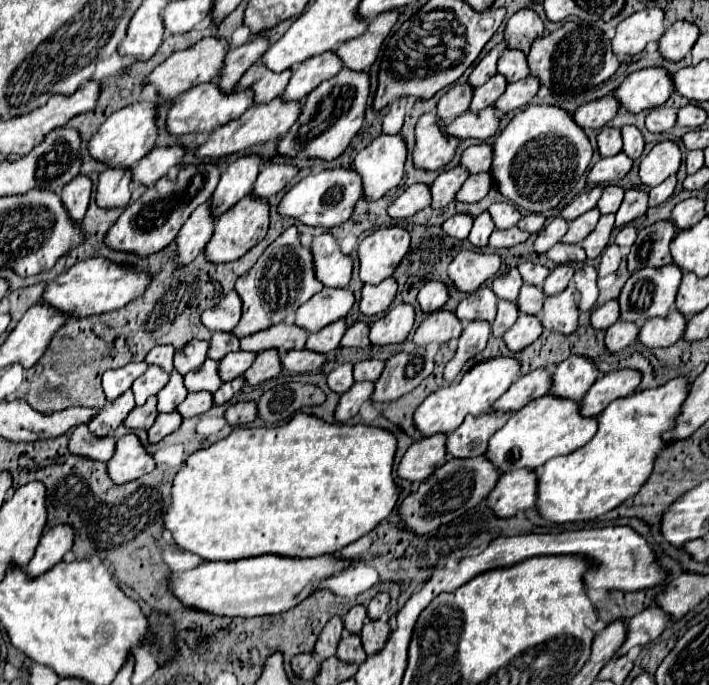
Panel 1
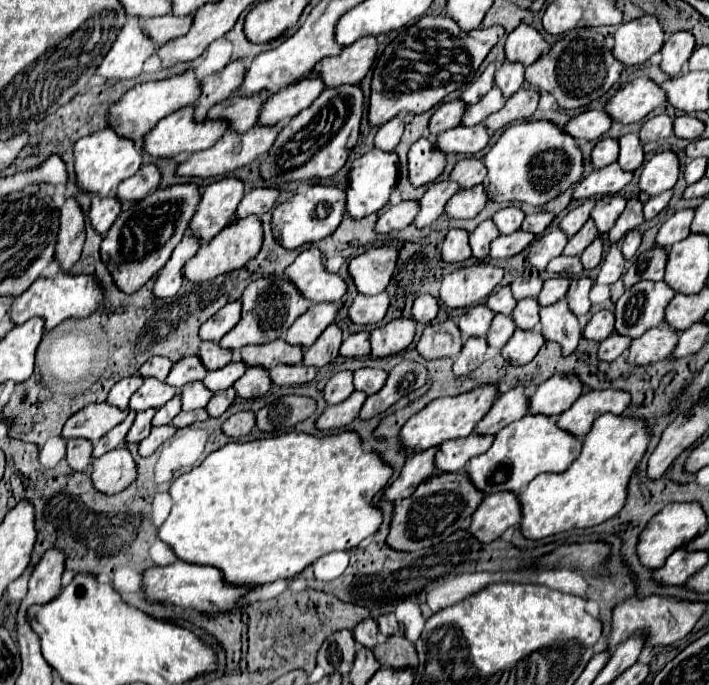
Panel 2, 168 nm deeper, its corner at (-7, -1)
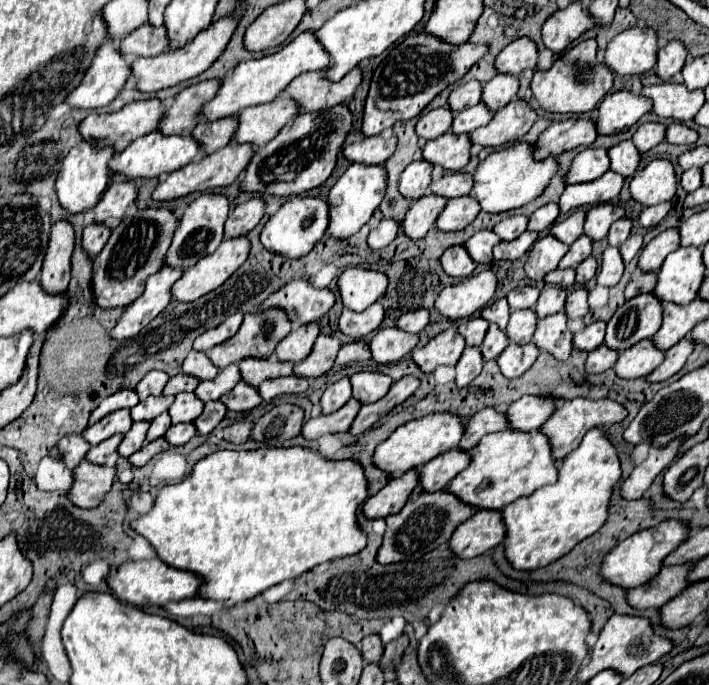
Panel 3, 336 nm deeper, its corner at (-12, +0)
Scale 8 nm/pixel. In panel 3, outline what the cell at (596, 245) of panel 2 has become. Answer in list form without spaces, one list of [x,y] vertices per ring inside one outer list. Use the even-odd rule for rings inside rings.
[[[588,257],[588,259],[584,259],[578,267],[576,267],[576,283],[578,285],[582,285],[582,283],[588,283],[594,275],[596,275],[596,269],[598,269],[598,261],[596,261],[596,257]]]

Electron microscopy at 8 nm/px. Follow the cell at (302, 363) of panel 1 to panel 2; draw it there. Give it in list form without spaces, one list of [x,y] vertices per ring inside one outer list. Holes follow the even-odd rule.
[[[275,366],[275,370],[269,370],[269,378],[275,386],[297,386],[311,382],[317,374],[317,368],[311,366]]]

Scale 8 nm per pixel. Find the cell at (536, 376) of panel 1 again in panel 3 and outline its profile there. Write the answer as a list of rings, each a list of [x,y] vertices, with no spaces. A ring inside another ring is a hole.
[[[486,407],[486,409],[482,409],[480,413],[476,413],[474,417],[468,419],[464,437],[460,441],[460,449],[470,451],[478,445],[480,437],[494,433],[494,431],[504,431],[504,429],[508,429],[506,413],[498,411],[496,407]]]

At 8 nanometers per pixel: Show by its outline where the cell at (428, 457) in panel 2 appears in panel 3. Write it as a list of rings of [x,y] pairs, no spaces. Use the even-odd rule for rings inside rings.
[[[412,469],[412,473],[402,473],[400,477],[390,479],[382,491],[366,499],[364,515],[370,519],[378,519],[398,513],[406,505],[416,485],[418,485],[418,469]]]

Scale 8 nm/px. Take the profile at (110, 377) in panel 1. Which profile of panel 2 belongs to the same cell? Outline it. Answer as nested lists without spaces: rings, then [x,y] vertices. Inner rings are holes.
[[[139,376],[119,380],[119,382],[111,388],[111,392],[109,392],[109,396],[107,396],[107,402],[109,402],[111,406],[117,406],[119,410],[125,410],[125,408],[129,406],[131,396],[139,390],[141,384],[143,384],[143,380],[141,380]]]

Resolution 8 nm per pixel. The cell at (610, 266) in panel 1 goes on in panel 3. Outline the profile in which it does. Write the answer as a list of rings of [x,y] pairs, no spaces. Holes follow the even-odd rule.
[[[606,247],[602,255],[602,265],[596,275],[596,281],[606,287],[614,287],[624,273],[624,261],[620,257],[620,251],[616,247]]]

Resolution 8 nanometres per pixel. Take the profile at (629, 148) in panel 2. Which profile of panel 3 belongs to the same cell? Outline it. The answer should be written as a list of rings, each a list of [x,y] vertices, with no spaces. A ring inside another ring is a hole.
[[[630,139],[614,145],[608,151],[608,155],[610,155],[610,169],[612,171],[616,171],[624,177],[632,177],[636,173],[638,163],[640,163],[640,153]]]

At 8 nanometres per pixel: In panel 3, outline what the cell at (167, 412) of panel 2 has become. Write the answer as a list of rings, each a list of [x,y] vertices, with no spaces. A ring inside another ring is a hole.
[[[168,411],[166,413],[162,413],[160,417],[156,417],[154,421],[152,421],[152,425],[150,425],[150,429],[148,429],[148,441],[154,441],[154,439],[158,439],[158,437],[162,437],[166,431],[168,431],[168,427],[172,425],[172,421],[170,421],[170,417],[168,417]]]

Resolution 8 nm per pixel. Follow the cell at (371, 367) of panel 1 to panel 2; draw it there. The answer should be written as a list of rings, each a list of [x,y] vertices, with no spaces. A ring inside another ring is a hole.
[[[361,368],[353,372],[353,386],[359,392],[365,392],[367,396],[379,392],[387,380],[387,372],[377,368]]]

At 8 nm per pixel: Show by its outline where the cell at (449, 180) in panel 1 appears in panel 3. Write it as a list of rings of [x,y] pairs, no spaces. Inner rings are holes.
[[[426,193],[424,197],[416,199],[408,213],[404,215],[404,221],[402,221],[402,227],[404,227],[404,233],[410,237],[410,239],[422,239],[436,223],[436,215],[442,213],[444,205],[448,201],[444,201],[444,197],[436,197],[434,193]]]

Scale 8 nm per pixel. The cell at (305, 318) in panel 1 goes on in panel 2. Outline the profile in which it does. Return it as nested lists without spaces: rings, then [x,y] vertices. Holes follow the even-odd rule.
[[[319,304],[311,306],[303,316],[295,320],[295,324],[287,330],[285,342],[291,346],[301,346],[309,348],[319,334],[335,320],[337,316],[337,306],[335,304]]]

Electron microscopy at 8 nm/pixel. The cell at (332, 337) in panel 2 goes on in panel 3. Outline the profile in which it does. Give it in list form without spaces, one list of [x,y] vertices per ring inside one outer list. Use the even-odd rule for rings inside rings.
[[[324,333],[318,335],[318,339],[316,339],[316,343],[312,347],[312,353],[294,367],[294,375],[318,377],[318,375],[328,373],[332,369],[332,365],[334,365],[338,349],[340,349],[338,337],[324,335]]]

